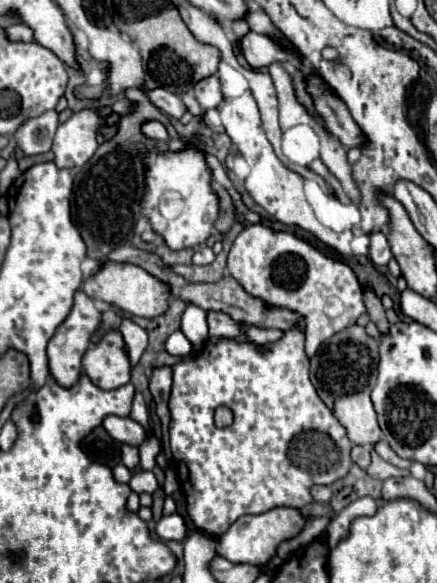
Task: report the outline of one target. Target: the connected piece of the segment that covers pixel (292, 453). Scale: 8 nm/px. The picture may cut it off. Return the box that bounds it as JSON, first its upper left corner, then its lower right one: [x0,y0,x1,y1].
[169,330,351,536]

